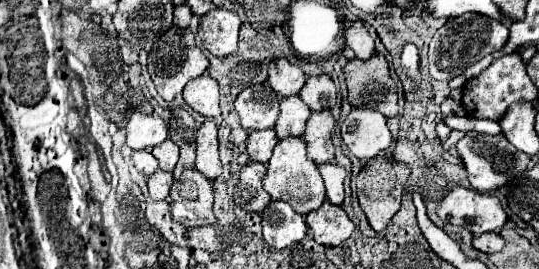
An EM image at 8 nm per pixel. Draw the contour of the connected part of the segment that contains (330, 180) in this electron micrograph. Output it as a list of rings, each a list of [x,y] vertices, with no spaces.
[[[335,161],[333,163],[319,163],[319,173],[325,181],[325,191],[327,191],[327,199],[333,205],[343,205],[345,193],[343,193],[343,179],[345,179],[345,169],[339,167]]]

